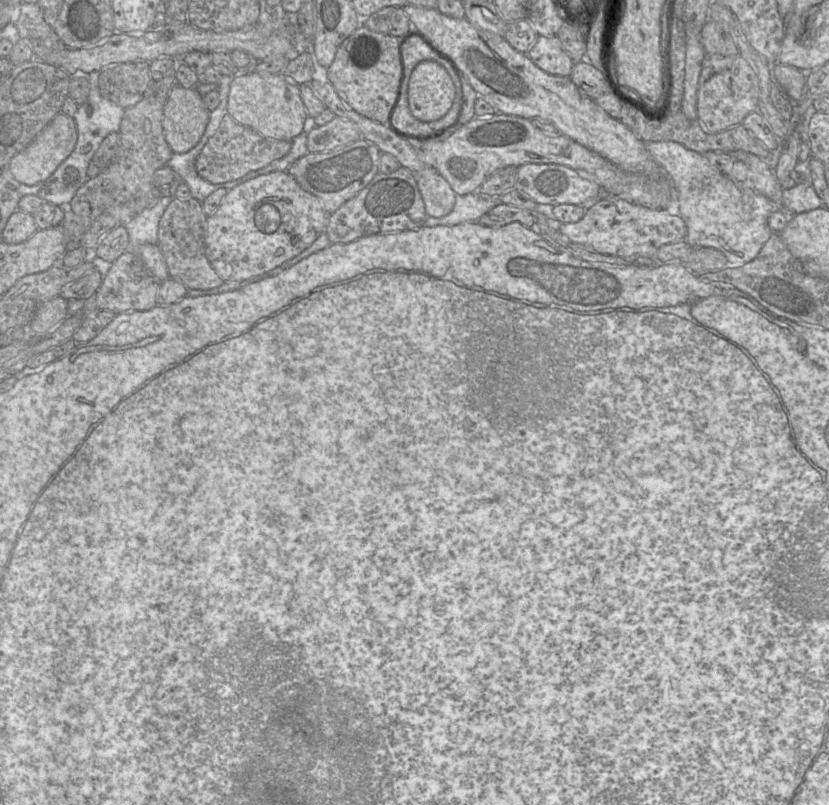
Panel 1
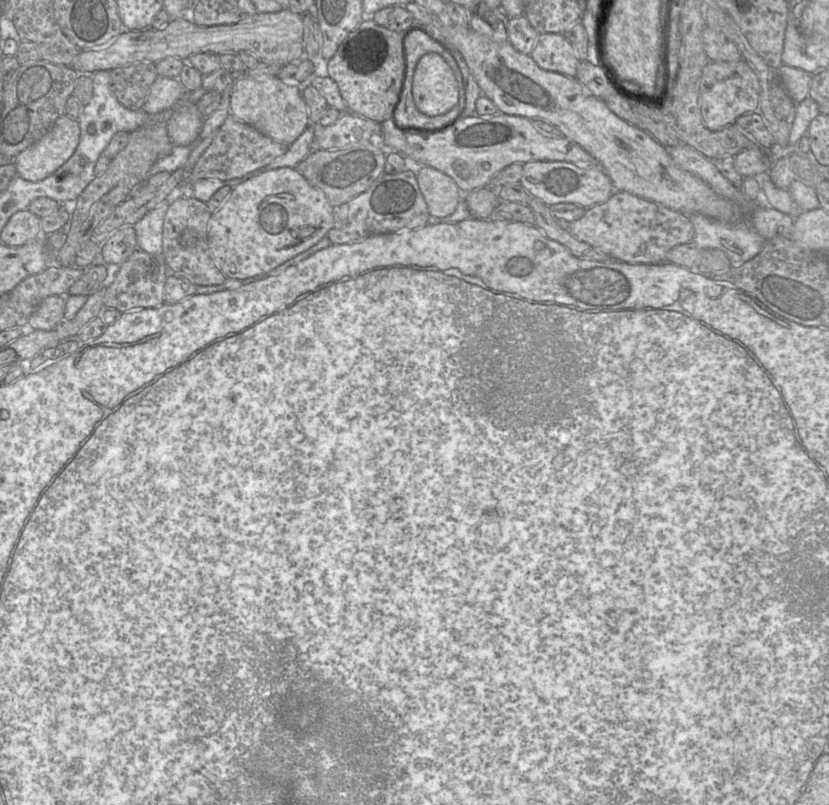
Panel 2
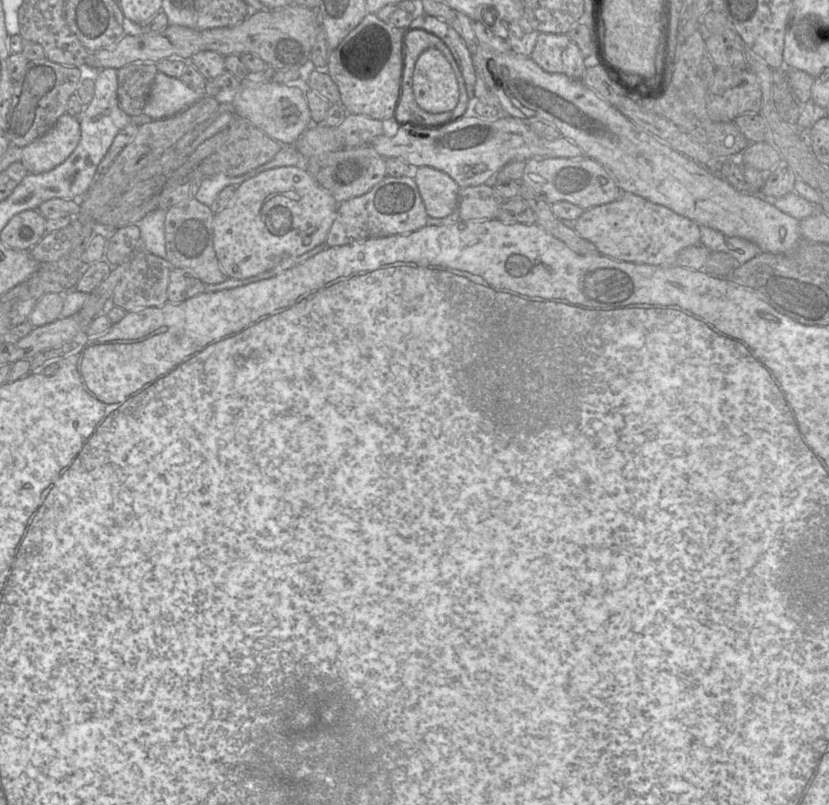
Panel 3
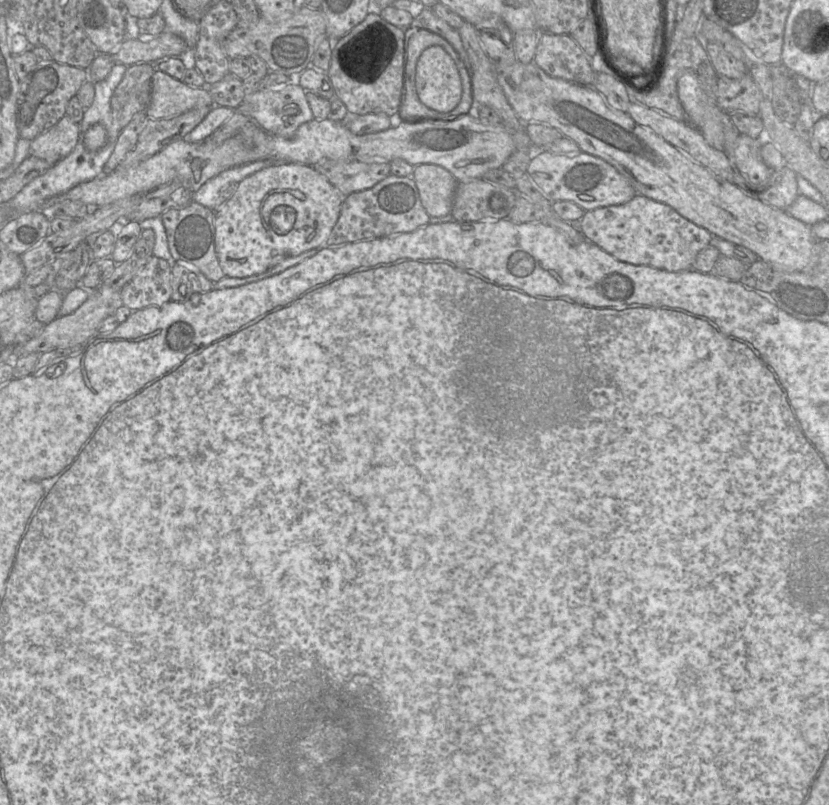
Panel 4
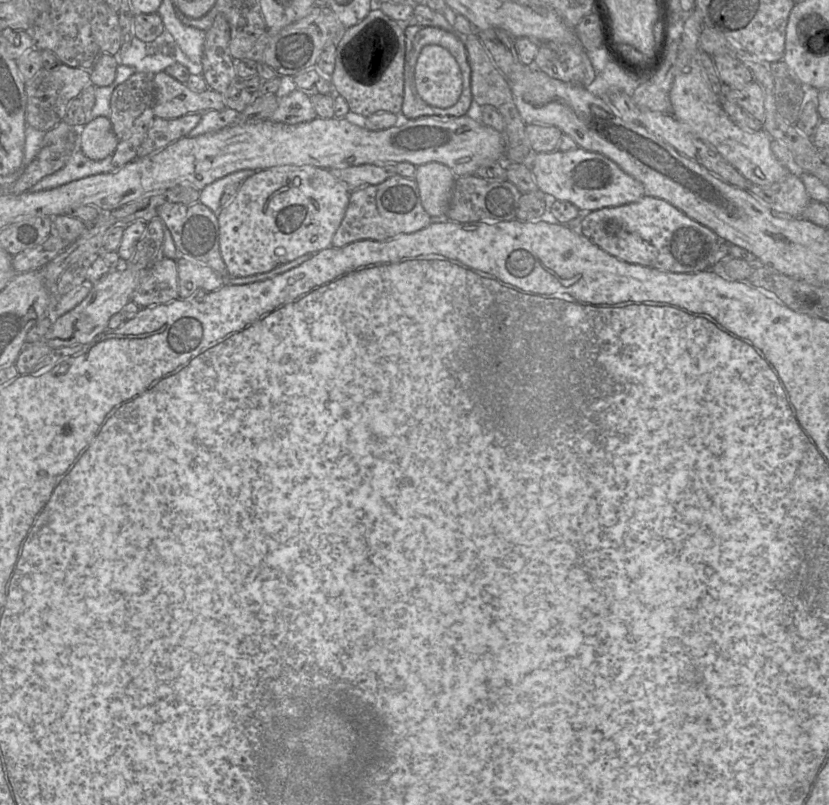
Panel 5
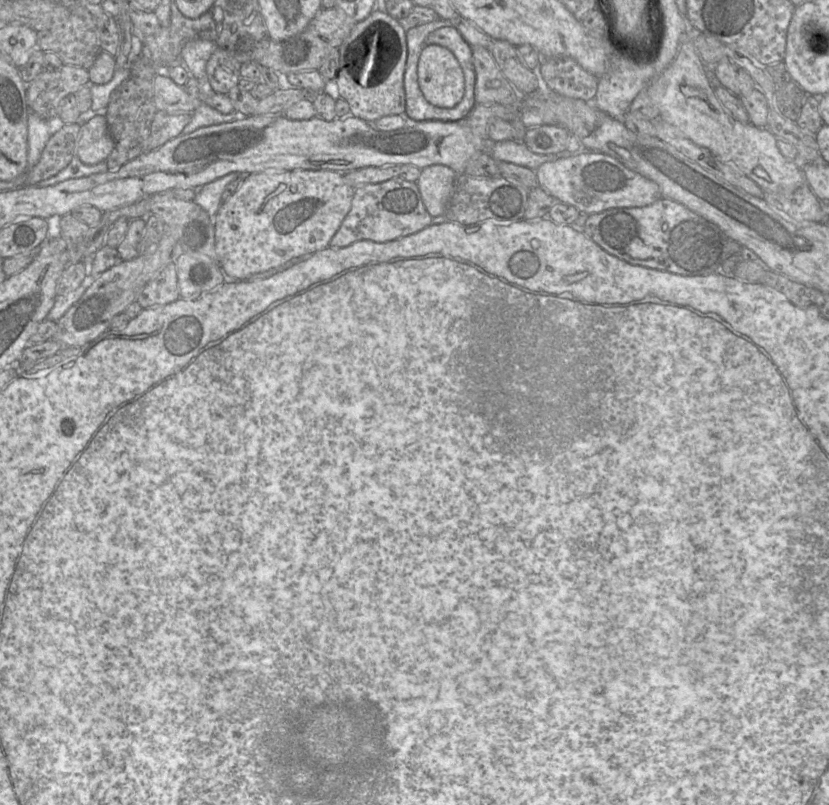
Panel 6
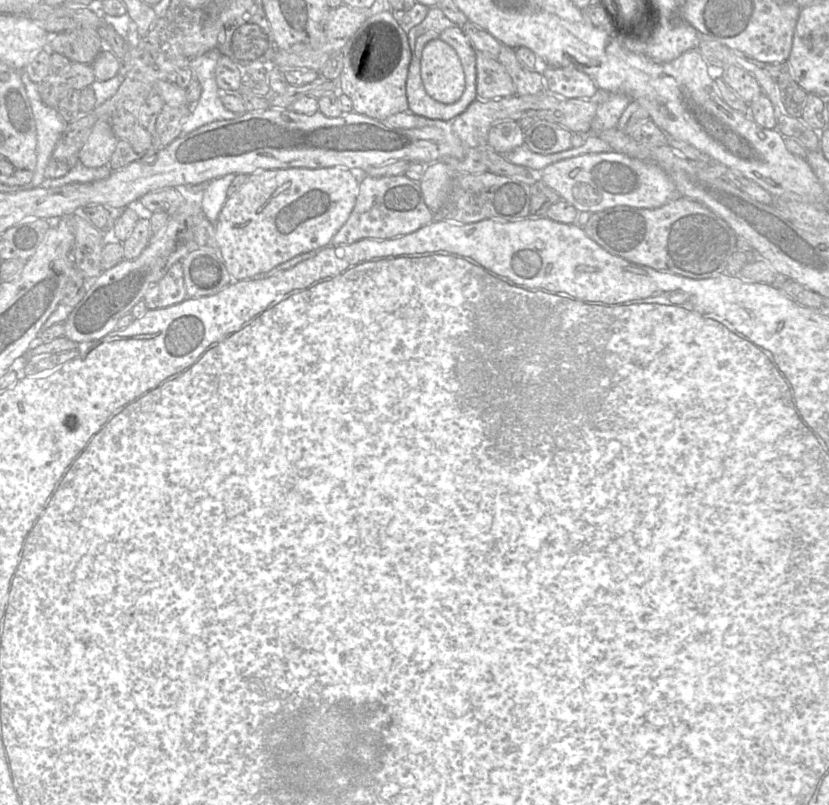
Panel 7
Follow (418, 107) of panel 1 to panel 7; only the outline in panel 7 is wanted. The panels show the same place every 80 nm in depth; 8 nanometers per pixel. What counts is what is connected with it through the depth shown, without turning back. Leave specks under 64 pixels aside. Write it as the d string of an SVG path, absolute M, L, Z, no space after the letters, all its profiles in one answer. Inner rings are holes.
M439 38L428 42L422 51L421 79L427 94L443 104L457 102L466 88L457 52Z

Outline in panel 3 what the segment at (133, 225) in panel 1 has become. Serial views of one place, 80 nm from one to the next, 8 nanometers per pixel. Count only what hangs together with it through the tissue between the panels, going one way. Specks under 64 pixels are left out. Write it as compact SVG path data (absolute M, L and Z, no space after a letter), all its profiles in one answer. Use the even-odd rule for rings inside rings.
M157 208L136 223L140 229L141 242L147 252L166 259L165 222L166 210Z

